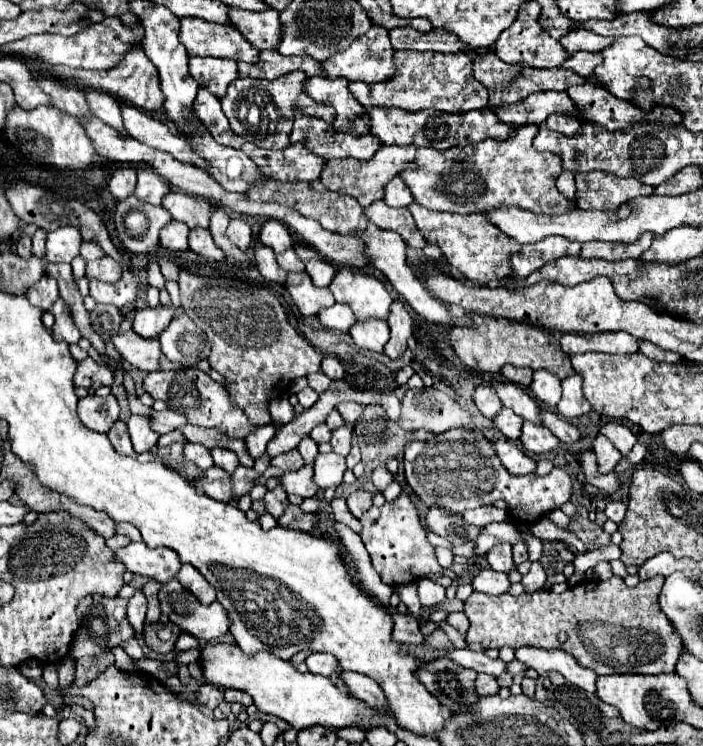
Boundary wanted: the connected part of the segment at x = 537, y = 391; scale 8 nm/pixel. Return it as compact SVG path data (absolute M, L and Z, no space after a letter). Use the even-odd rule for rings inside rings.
M545 369L535 371L529 389L533 391L533 395L541 403L545 403L549 407L555 407L559 403L559 399L561 399L561 379L557 375L545 371Z

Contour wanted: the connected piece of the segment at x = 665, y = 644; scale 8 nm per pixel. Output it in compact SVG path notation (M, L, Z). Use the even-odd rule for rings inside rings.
M657 575L653 579L641 581L637 587L627 587L623 579L611 577L607 581L583 581L575 587L569 587L565 593L555 595L553 591L537 591L523 593L513 597L509 593L501 597L489 597L485 593L473 591L465 601L465 613L471 621L471 627L465 635L467 643L481 643L487 649L501 649L509 645L513 649L531 645L541 649L565 649L569 651L583 667L593 669L597 675L611 673L675 673L675 663L683 651L683 641L671 621L667 621L665 613L659 607L659 593L665 577Z

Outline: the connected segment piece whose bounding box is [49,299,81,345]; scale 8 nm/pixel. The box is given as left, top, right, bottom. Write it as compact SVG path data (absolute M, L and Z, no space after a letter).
M57 299L51 307L49 313L55 315L55 325L53 325L53 337L57 341L65 341L65 343L77 343L81 339L79 329L73 325L73 317L69 313L69 309L65 309L65 303L61 299Z

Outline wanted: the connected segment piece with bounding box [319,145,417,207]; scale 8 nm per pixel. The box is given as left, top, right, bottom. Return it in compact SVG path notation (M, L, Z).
M389 145L389 147L381 147L377 151L377 155L369 161L357 161L357 159L333 159L327 161L319 181L329 189L329 191L337 191L341 195L349 195L353 199L359 201L361 207L369 207L373 201L383 199L385 195L385 185L397 175L401 173L401 169L405 169L405 165L411 165L415 161L415 145L407 145L407 147L397 147L397 145Z

